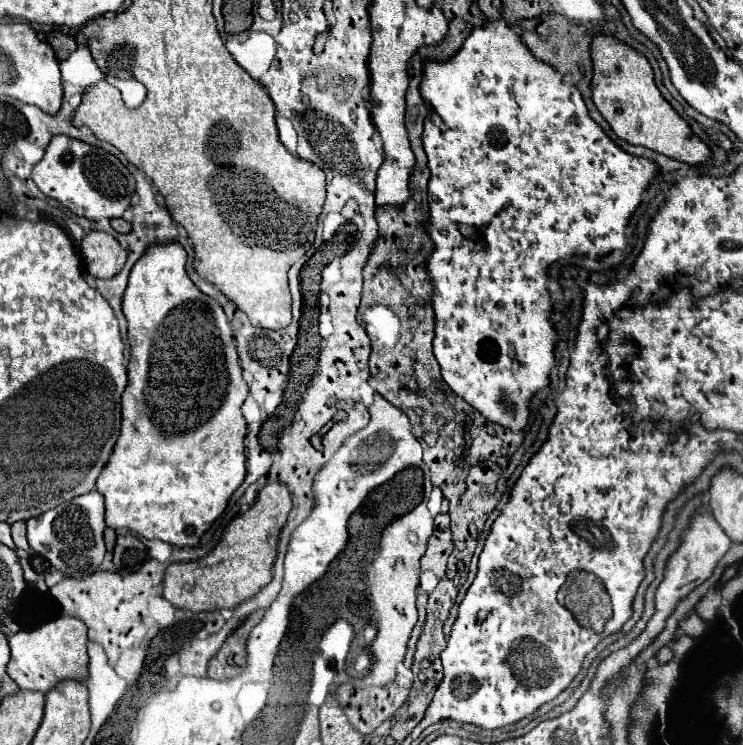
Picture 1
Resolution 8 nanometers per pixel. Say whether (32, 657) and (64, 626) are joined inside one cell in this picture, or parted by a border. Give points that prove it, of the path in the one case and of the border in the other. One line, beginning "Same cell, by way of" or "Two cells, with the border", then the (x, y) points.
Same cell, by way of (40, 649)

